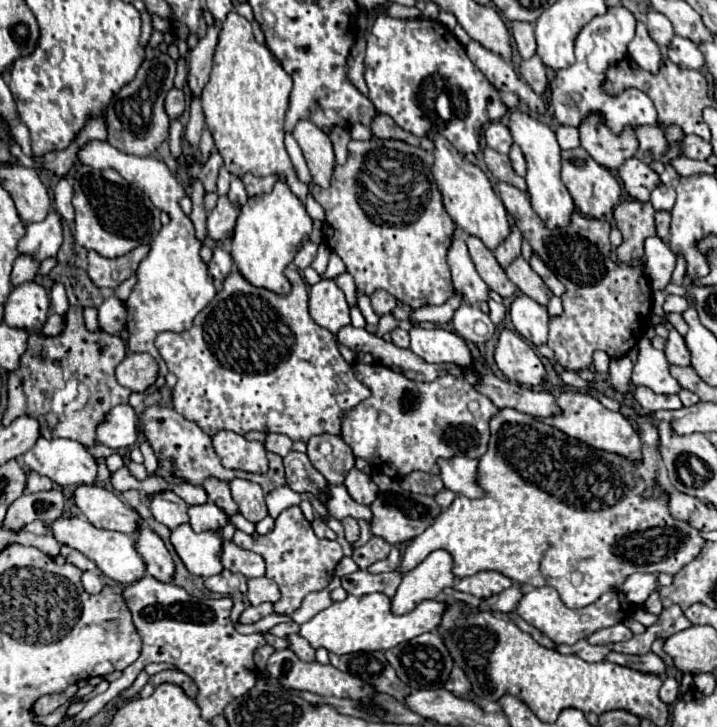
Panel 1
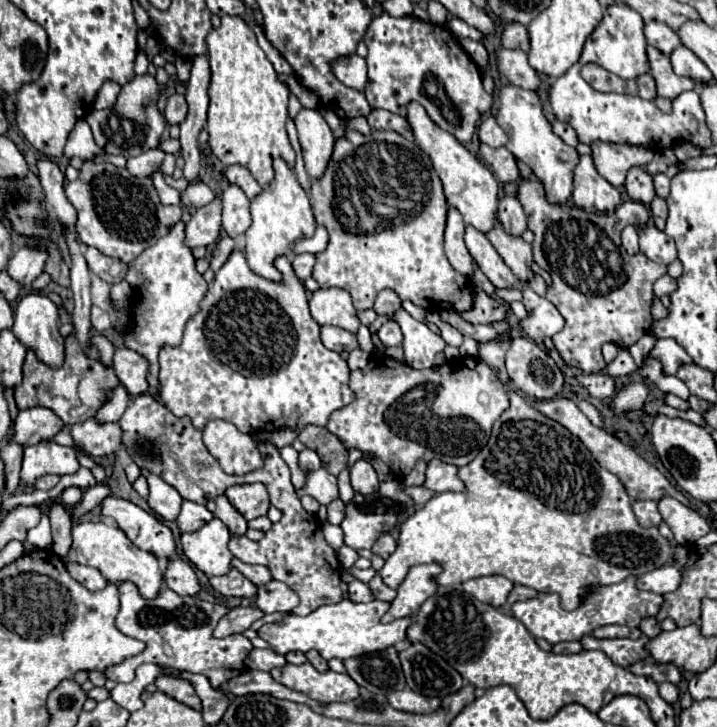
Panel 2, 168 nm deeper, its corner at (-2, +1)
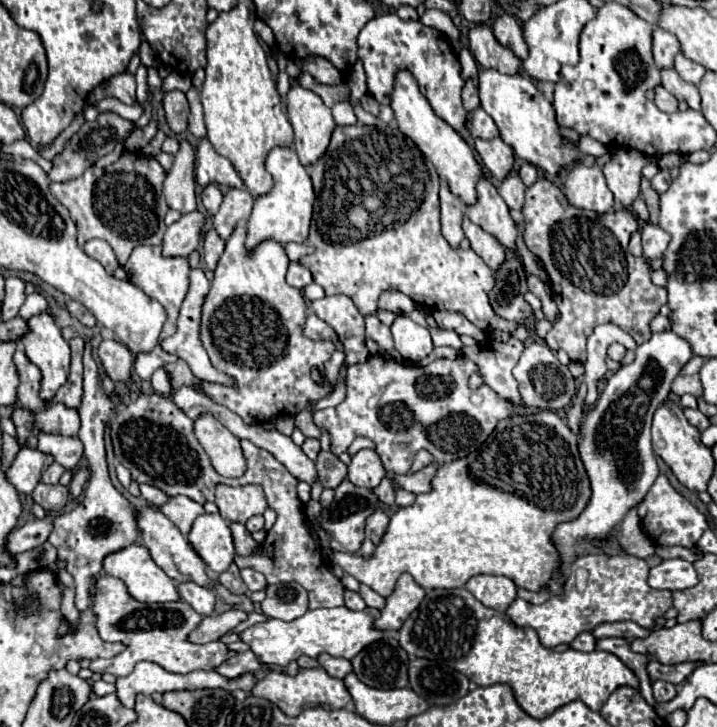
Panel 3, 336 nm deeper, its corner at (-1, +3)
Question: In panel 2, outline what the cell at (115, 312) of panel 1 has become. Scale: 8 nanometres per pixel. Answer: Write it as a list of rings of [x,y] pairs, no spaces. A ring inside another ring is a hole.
[[[94,305],[94,307],[92,307],[92,327],[94,327],[98,333],[110,329],[110,327],[112,327],[110,313],[106,313],[106,311],[102,311],[102,309],[98,309],[98,307]]]

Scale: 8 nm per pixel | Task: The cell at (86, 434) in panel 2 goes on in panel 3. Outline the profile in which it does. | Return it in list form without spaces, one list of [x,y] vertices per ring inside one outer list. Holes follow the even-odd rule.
[[[37,433],[37,449],[41,453],[53,455],[59,465],[65,469],[73,469],[81,455],[83,455],[83,443],[77,437],[65,437],[65,435],[51,435],[51,433]]]

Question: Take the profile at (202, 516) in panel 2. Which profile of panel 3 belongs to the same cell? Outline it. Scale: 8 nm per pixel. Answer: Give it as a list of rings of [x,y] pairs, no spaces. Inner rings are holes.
[[[177,495],[177,497],[169,497],[167,503],[163,507],[159,507],[159,511],[163,515],[167,515],[183,535],[189,533],[193,521],[205,513],[203,505],[199,505],[197,501],[189,499],[189,497],[183,497],[183,495]]]

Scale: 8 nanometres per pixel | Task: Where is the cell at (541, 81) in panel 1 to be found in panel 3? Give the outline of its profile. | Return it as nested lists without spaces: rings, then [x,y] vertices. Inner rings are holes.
[[[477,25],[469,31],[469,49],[473,51],[473,57],[477,59],[477,63],[485,69],[491,67],[509,75],[519,71],[521,61],[507,47],[503,47],[495,39],[493,31],[485,25]]]

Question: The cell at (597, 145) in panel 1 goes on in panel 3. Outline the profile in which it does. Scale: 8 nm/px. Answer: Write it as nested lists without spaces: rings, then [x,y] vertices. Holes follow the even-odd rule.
[[[615,149],[613,159],[603,167],[607,185],[623,207],[631,207],[631,203],[639,197],[641,169],[649,161],[651,159],[647,155],[635,149]]]

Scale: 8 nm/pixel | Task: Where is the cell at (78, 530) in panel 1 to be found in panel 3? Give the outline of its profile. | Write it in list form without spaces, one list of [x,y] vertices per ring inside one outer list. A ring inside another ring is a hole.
[[[133,543],[133,545],[129,545],[117,553],[107,555],[103,561],[103,569],[105,569],[105,573],[109,573],[113,577],[123,579],[129,595],[141,603],[167,603],[167,601],[179,601],[181,599],[179,591],[175,587],[175,581],[165,575],[165,571],[151,559],[149,551],[139,543]]]

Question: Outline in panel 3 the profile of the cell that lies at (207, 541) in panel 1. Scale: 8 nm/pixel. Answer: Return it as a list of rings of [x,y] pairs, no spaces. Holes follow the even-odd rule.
[[[219,513],[199,515],[189,531],[189,541],[215,573],[227,571],[235,559],[231,529]]]

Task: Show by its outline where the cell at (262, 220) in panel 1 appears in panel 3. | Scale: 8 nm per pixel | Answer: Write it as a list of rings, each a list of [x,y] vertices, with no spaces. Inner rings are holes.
[[[275,147],[269,151],[267,161],[265,161],[267,171],[271,173],[275,187],[255,199],[253,213],[249,217],[249,227],[247,227],[247,241],[245,245],[253,249],[257,243],[265,239],[273,239],[277,243],[303,243],[309,235],[309,225],[311,225],[311,213],[313,213],[313,203],[315,203],[315,193],[311,185],[311,177],[307,169],[301,165],[295,149],[291,147]]]

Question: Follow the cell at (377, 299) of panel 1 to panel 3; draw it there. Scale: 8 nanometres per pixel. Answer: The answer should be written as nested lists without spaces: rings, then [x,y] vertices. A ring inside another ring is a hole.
[[[385,291],[381,297],[379,297],[379,309],[387,309],[391,313],[411,313],[413,309],[417,309],[417,305],[413,303],[413,299],[409,299],[407,295],[399,293],[399,291]]]

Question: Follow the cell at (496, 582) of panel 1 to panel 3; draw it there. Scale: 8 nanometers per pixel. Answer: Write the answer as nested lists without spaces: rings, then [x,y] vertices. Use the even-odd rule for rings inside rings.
[[[477,575],[471,577],[465,585],[477,601],[481,601],[485,607],[505,613],[511,601],[517,597],[517,587],[507,577],[495,577],[495,575]]]

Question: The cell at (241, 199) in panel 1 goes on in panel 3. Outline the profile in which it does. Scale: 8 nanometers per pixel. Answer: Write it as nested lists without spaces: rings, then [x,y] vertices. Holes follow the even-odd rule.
[[[229,189],[229,193],[223,197],[217,215],[213,217],[213,227],[219,233],[219,237],[229,239],[235,225],[249,219],[251,207],[253,197],[245,189]]]

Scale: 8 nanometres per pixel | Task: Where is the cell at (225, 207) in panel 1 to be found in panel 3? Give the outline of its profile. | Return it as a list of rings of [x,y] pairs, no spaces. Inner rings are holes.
[[[199,211],[183,215],[179,221],[169,225],[161,243],[163,255],[187,257],[191,251],[195,251],[201,241],[201,225],[203,225],[203,215]]]

